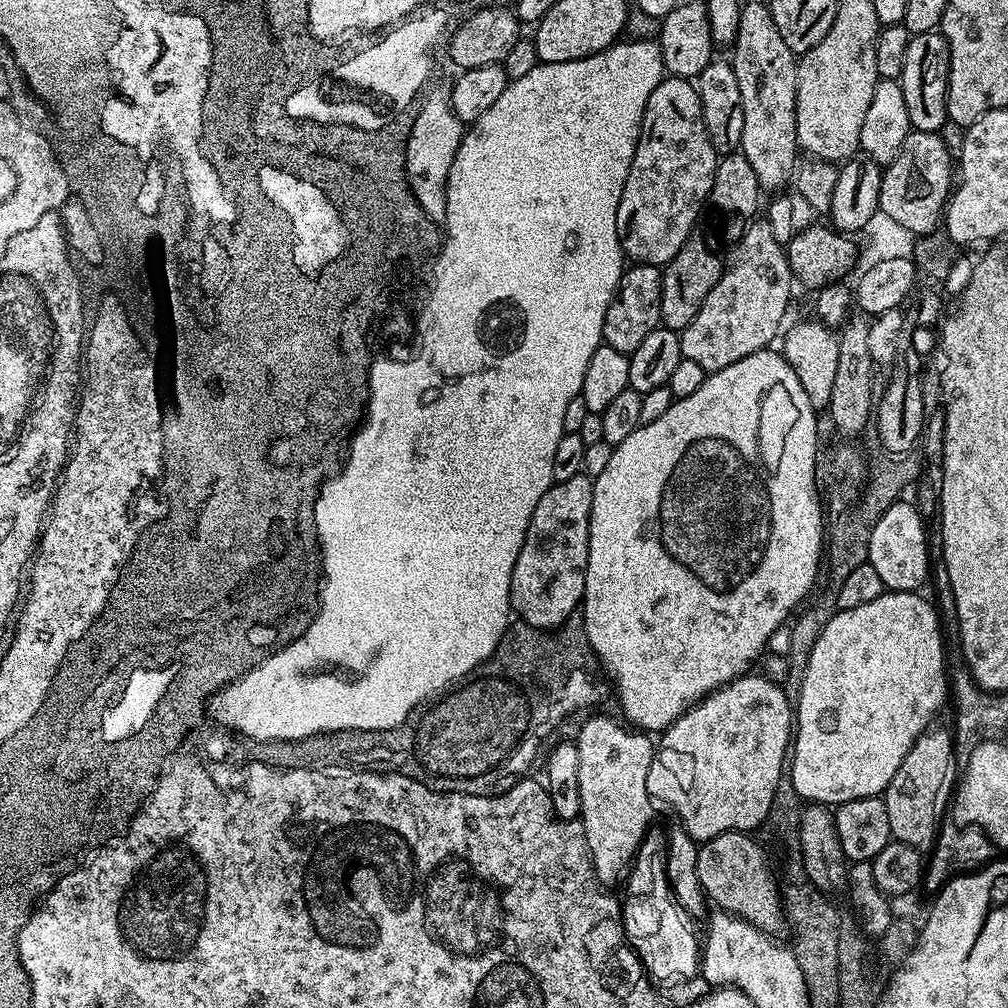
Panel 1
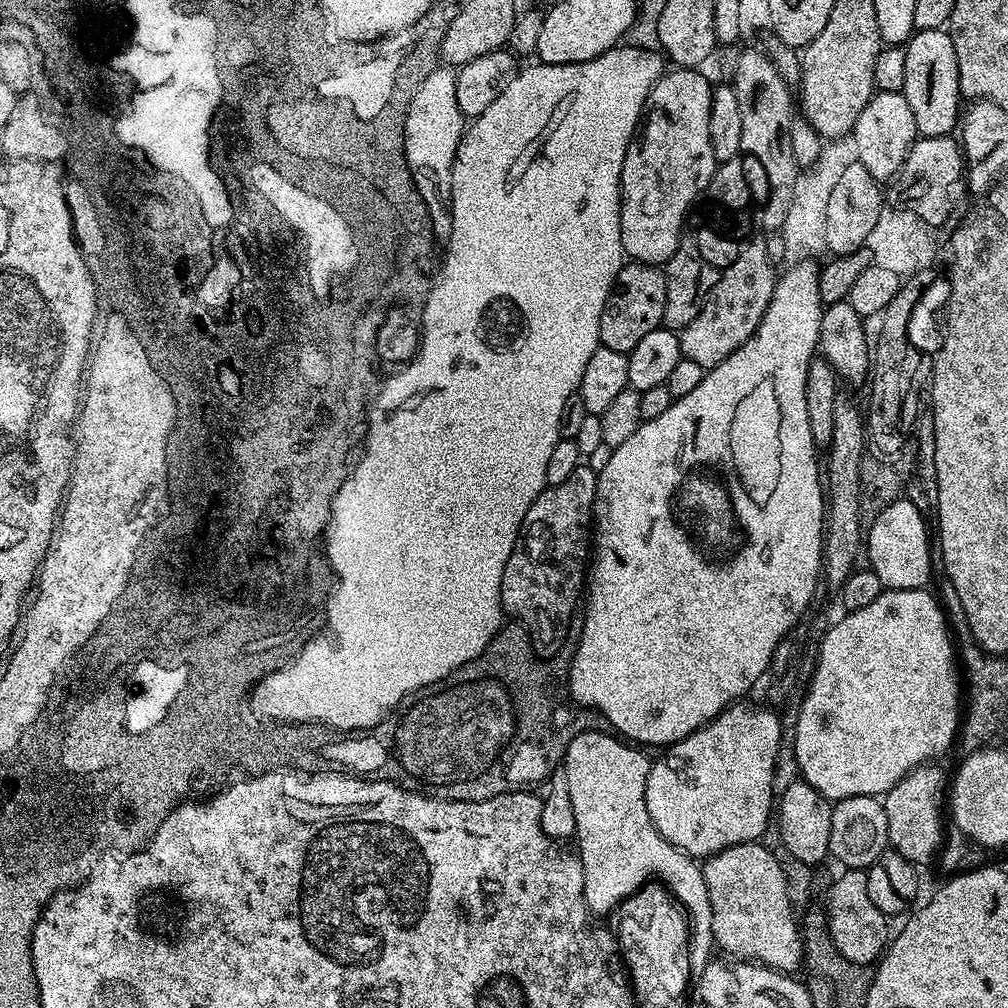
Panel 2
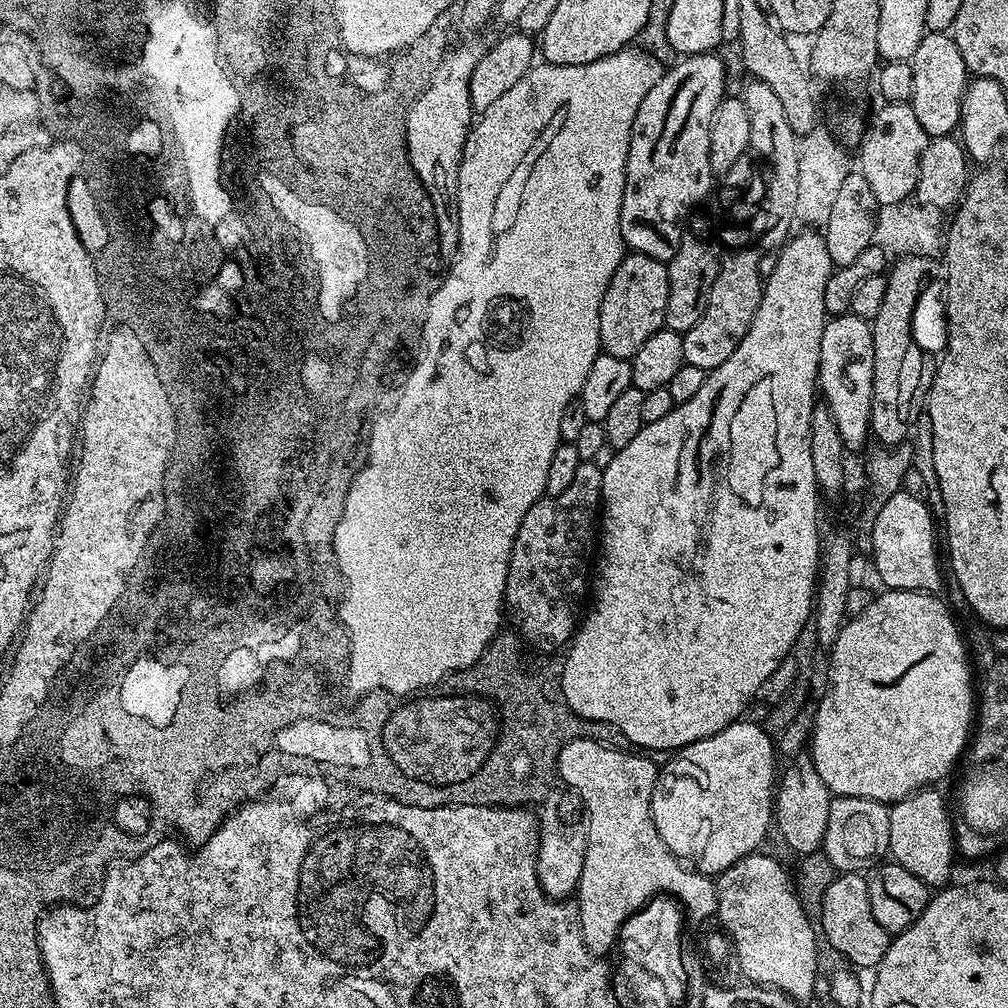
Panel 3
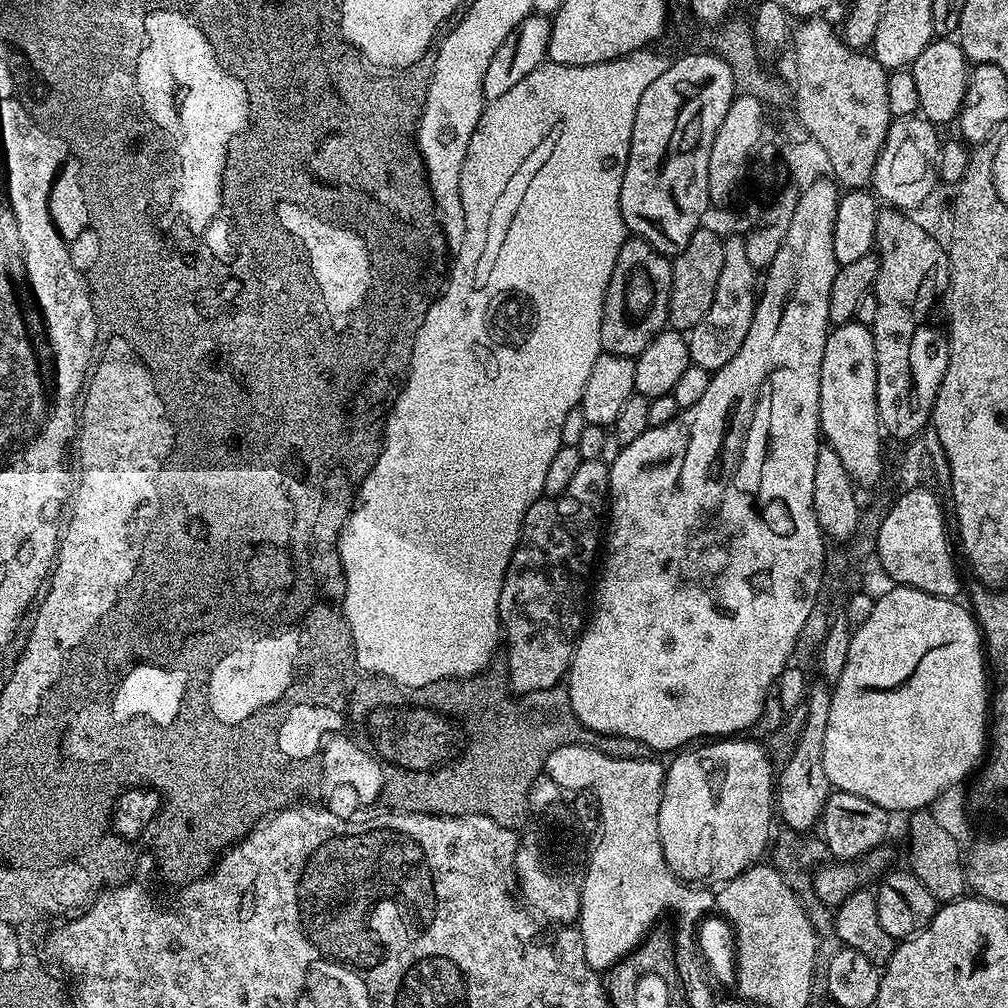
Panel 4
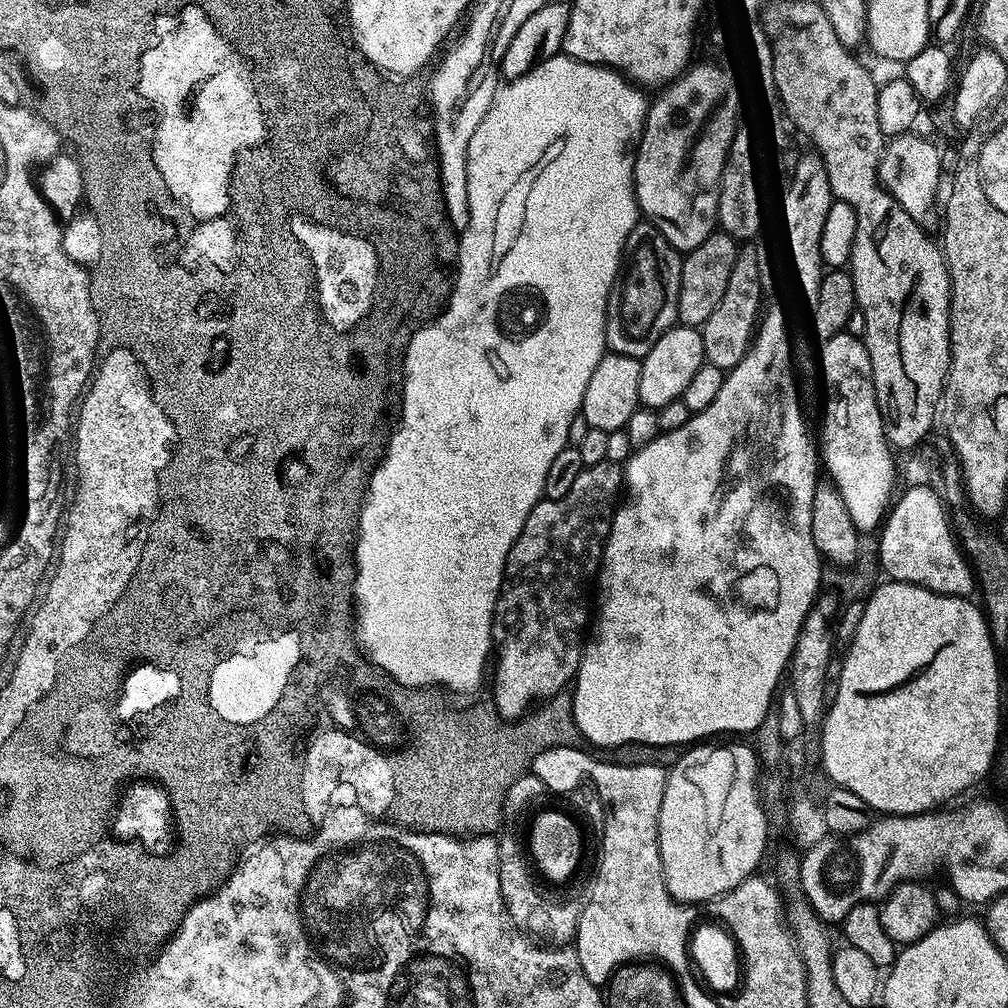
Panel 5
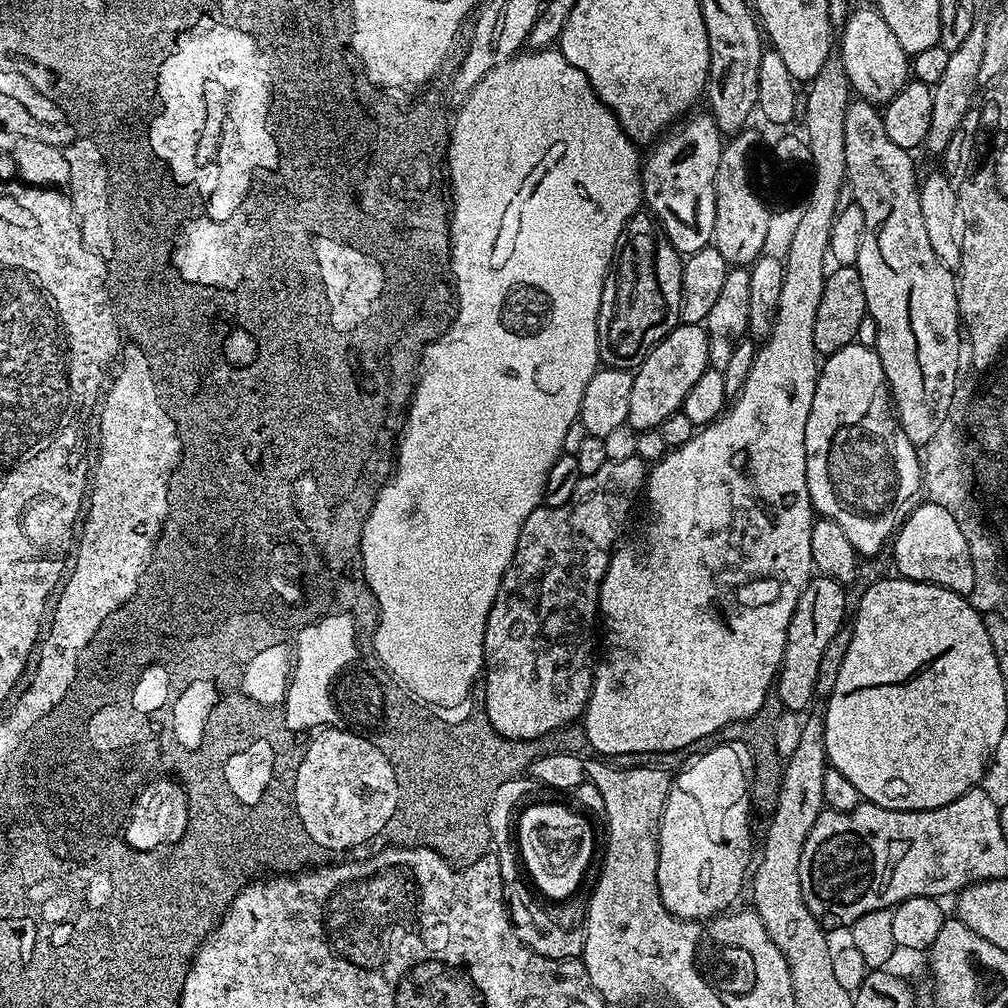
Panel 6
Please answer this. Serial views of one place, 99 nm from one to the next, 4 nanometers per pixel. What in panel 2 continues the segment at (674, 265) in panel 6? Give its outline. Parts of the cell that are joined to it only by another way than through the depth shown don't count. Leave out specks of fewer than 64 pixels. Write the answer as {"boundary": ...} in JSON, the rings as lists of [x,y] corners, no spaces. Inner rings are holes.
{"boundary":[[[639,262],[625,263],[616,275],[612,293],[600,315],[600,343],[610,350],[632,352],[650,330],[661,327],[666,310],[666,282],[659,267]]]}

